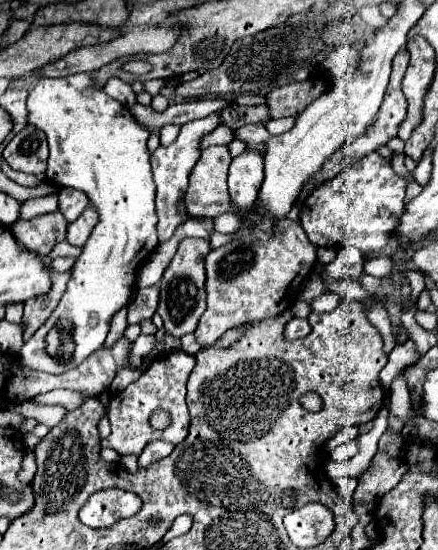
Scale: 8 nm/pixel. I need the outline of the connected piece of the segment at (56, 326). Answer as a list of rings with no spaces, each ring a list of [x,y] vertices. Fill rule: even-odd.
[[[89,73],[59,77],[59,79],[37,79],[35,87],[27,97],[27,123],[41,129],[49,141],[49,165],[47,181],[59,187],[73,187],[87,193],[89,201],[99,211],[99,223],[95,225],[91,237],[87,239],[83,253],[73,265],[71,281],[67,291],[61,297],[57,309],[51,317],[35,331],[35,335],[25,341],[19,351],[19,357],[29,369],[47,371],[47,373],[65,373],[85,361],[93,351],[101,349],[109,333],[111,317],[129,303],[135,293],[135,273],[139,265],[155,251],[157,247],[157,213],[155,213],[155,183],[151,177],[147,137],[149,133],[139,127],[125,105],[109,97],[103,87],[93,85]]]

